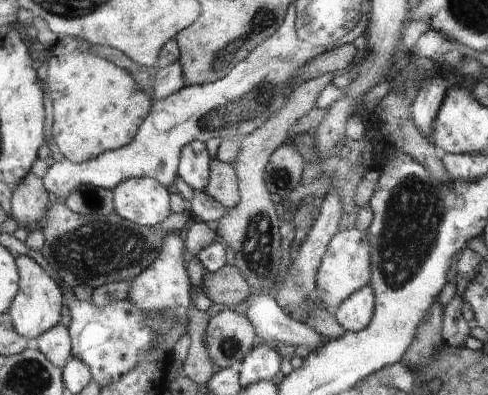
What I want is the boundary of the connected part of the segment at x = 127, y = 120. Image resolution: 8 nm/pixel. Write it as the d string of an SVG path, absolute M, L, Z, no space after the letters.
M62 37L47 52L46 88L52 98L54 112L53 138L64 158L78 164L93 160L101 153L127 146L137 135L137 130L144 123L153 107L148 95L136 85L136 80L121 67L108 59L90 53L91 45L82 39Z

